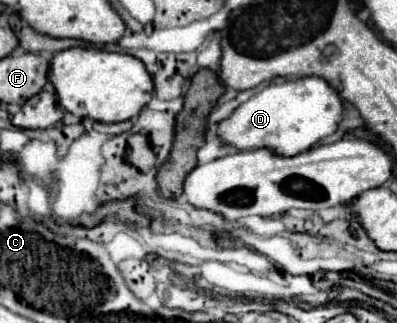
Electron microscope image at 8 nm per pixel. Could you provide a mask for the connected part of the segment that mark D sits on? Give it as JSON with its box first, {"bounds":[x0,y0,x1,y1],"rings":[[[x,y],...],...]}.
{"bounds":[220,77,344,155],"rings":[[[300,77],[284,83],[272,83],[258,95],[242,103],[226,121],[220,123],[224,143],[242,151],[270,147],[278,155],[298,155],[312,149],[324,137],[338,131],[344,115],[344,101],[338,91],[322,77]]]}

